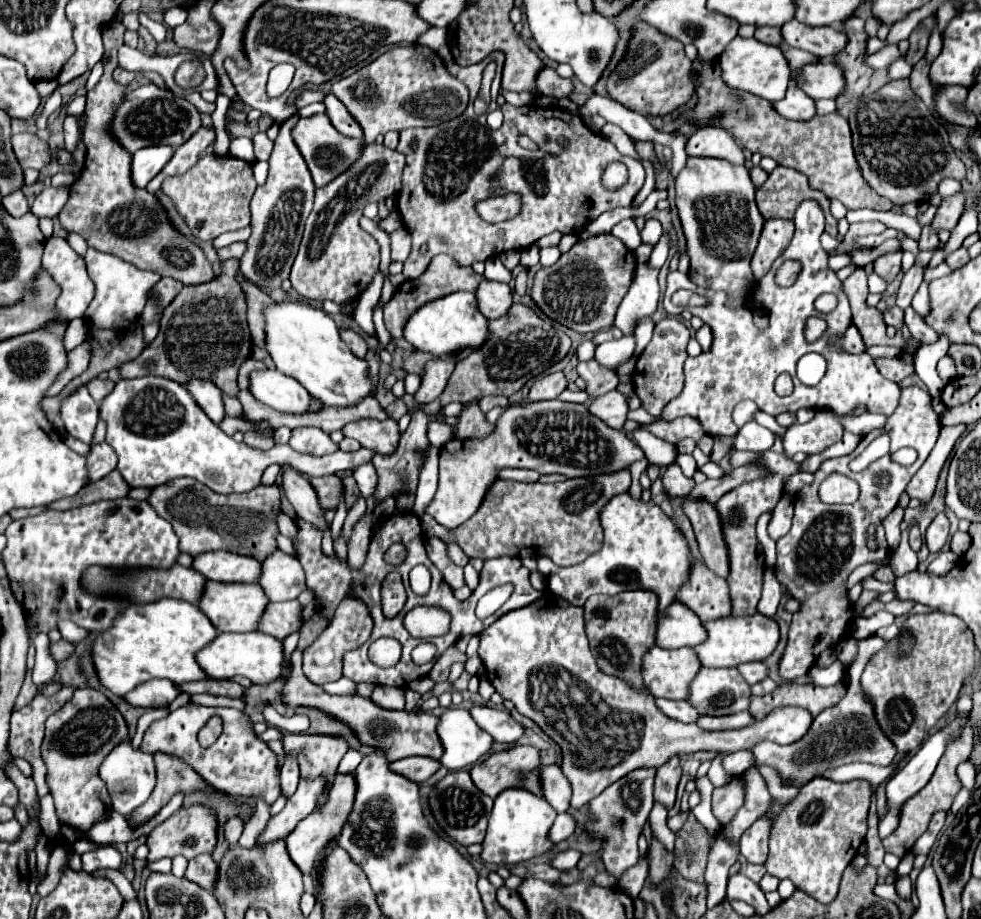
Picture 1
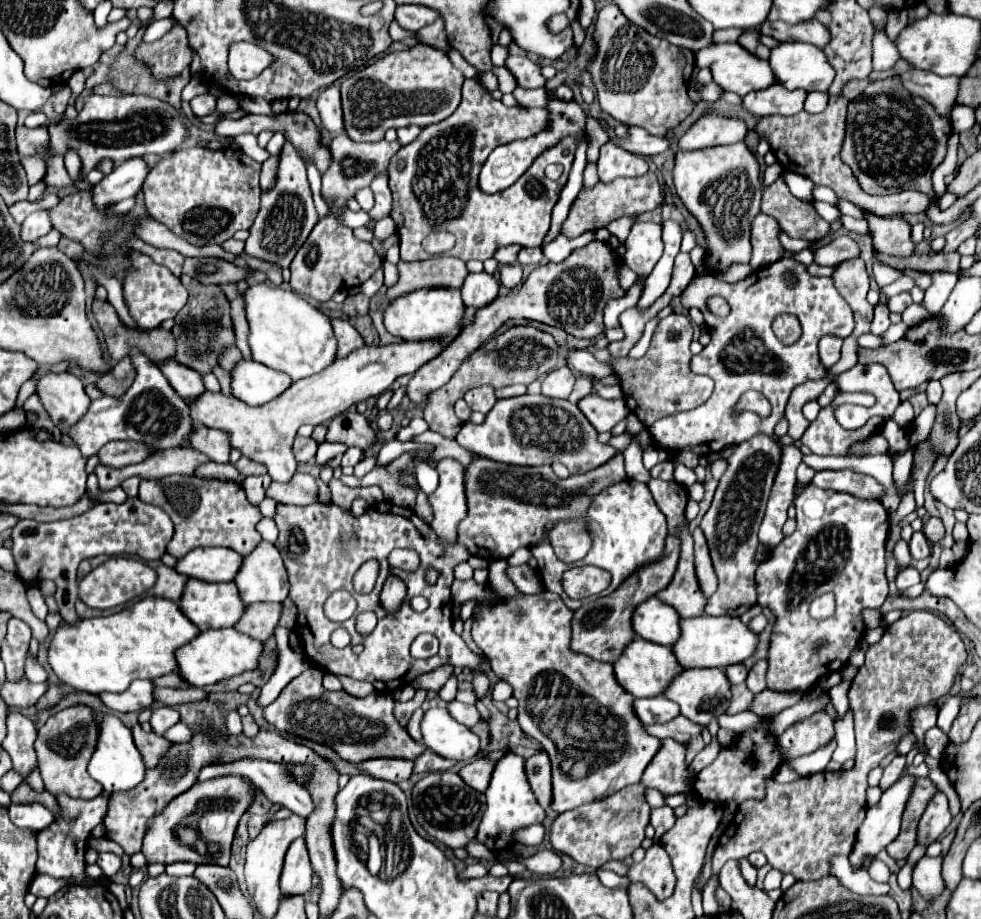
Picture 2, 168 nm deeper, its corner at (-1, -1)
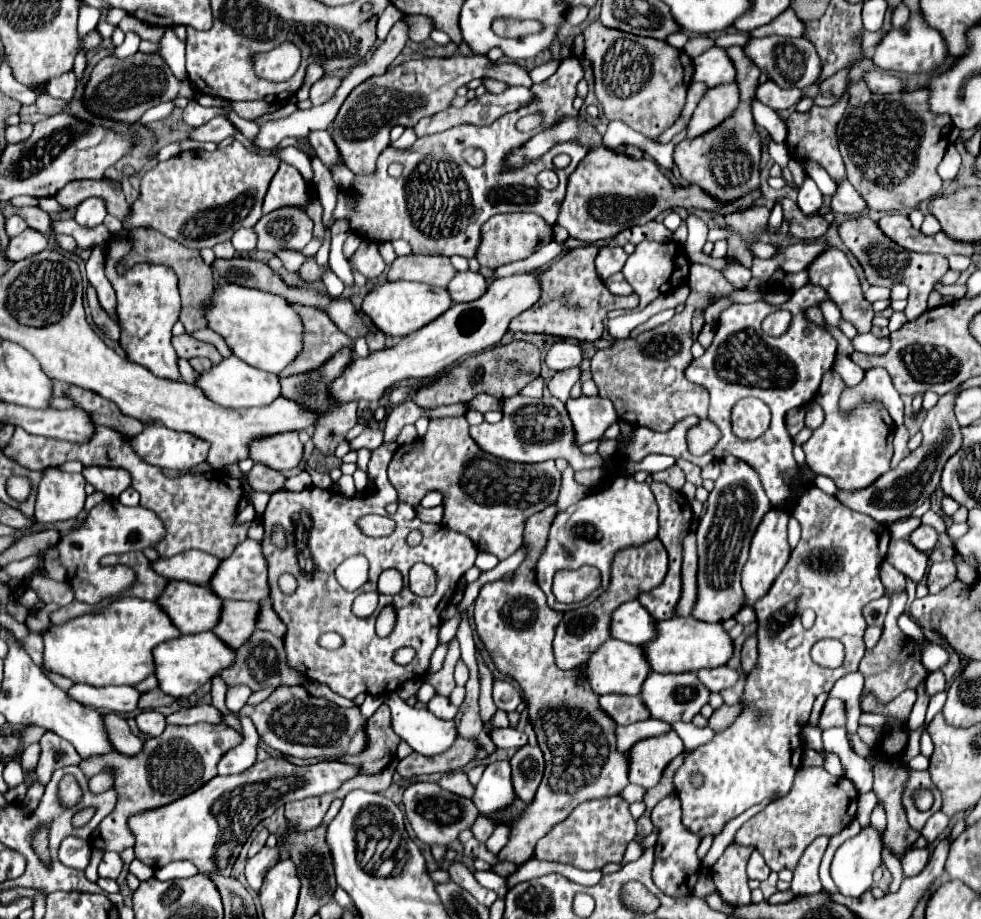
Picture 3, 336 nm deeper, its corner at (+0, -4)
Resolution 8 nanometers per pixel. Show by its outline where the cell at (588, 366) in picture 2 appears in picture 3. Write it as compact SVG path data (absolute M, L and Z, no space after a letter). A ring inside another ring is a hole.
M568 340L566 342L556 342L548 350L544 362L546 362L546 366L550 370L556 370L556 372L572 368L572 366L580 366L580 362L582 362L582 350L580 350L578 344L568 342Z

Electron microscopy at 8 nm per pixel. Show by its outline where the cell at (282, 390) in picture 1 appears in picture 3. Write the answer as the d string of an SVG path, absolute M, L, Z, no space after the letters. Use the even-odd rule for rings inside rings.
M228 356L220 364L212 366L210 370L200 372L196 376L196 382L194 384L198 388L202 388L202 392L206 394L206 398L210 398L216 404L226 406L226 408L268 406L268 404L272 404L280 396L280 382L278 382L278 376L276 374L270 374L270 372L262 372L258 368L252 368L250 364L238 360L236 356Z

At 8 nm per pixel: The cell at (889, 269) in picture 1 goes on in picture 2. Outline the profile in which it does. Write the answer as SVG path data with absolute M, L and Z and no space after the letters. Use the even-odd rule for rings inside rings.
M865 213L873 245L891 257L909 257L915 249L911 243L911 227L903 219L891 219L891 217L875 217L873 213Z

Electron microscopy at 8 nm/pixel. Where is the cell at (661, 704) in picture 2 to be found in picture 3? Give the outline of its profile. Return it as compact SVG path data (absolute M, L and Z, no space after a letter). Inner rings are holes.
M604 694L598 698L598 704L610 718L616 720L616 724L632 724L650 718L650 712L646 712L646 706L638 696Z

